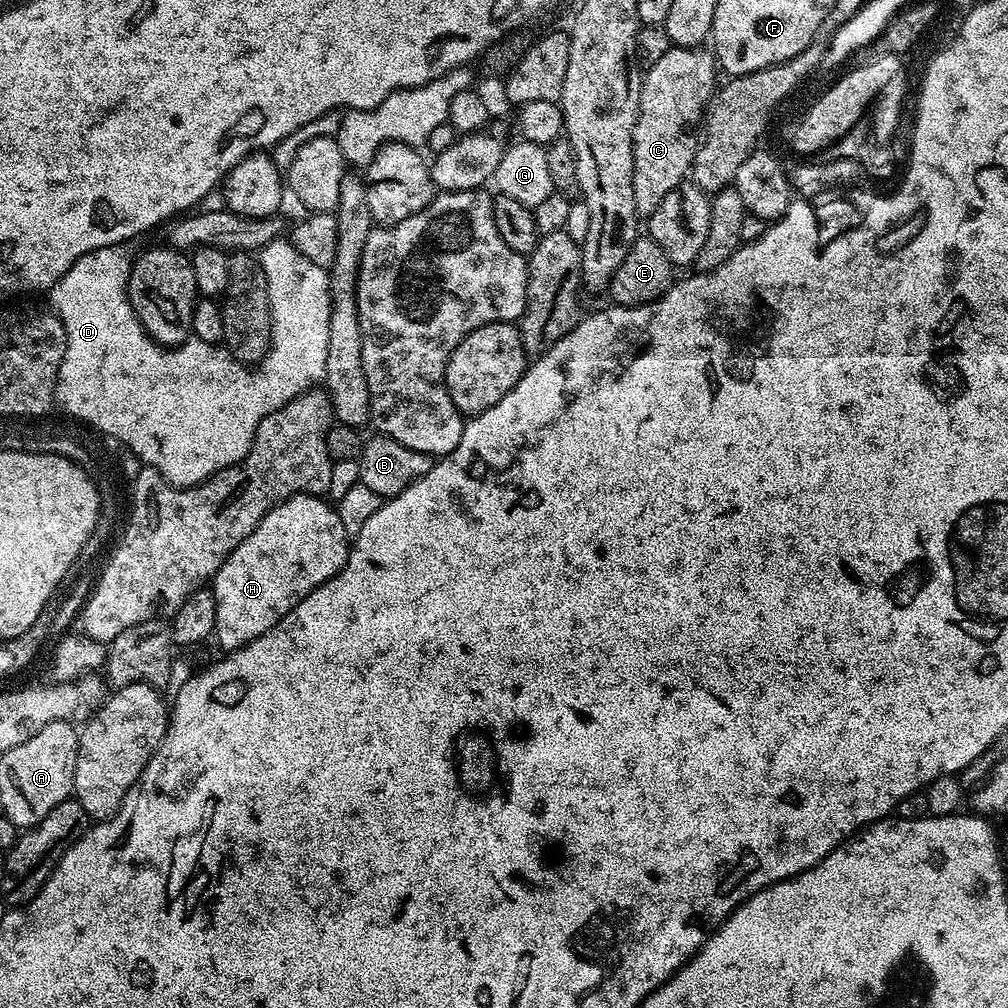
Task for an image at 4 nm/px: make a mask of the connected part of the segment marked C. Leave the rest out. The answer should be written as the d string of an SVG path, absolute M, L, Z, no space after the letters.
M672 46L669 49L649 66L648 73L643 73L638 122L632 131L634 206L644 218L662 206L662 198L666 198L670 190L689 179L708 101L718 88L718 65L711 51L703 47Z

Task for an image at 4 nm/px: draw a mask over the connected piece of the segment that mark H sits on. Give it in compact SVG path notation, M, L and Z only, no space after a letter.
M301 494L276 504L266 514L266 518L262 518L260 526L229 554L211 581L210 587L218 602L214 640L217 640L224 650L231 650L246 646L262 634L271 632L272 627L283 616L290 614L294 606L298 606L298 602L306 598L306 594L310 594L318 586L322 586L322 582L331 580L340 573L348 563L349 551L350 540L343 529L342 519L327 499Z

